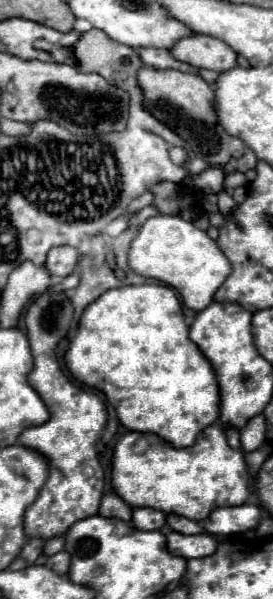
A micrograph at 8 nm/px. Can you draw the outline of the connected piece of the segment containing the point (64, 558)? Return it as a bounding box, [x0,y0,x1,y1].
[46,550,70,574]

